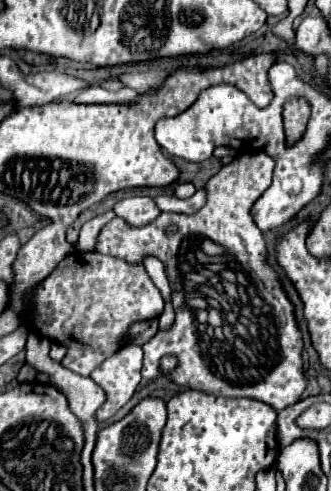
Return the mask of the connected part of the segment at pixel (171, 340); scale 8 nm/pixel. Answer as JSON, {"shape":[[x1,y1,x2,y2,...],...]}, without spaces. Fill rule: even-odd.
{"shape":[[253,153,253,155,237,155,229,165,221,167,221,171,207,183,207,205,203,209,199,209,197,213,193,215,179,215,179,213,161,213,161,217,157,217,157,221,153,221,153,225,145,225,141,229,129,229,125,227,125,221,121,221,119,217,111,219,109,225,105,225,97,237,97,247,95,251,97,253,103,253,103,255,113,255,113,257,119,257,119,259,125,259,125,261,143,261,145,257,157,257,163,265,165,265,165,275,171,283,171,289,173,289,173,307,175,307,175,325,169,329,169,331,159,331,157,335,151,337,151,341,147,341,143,345,143,369,141,369,141,375,145,379,161,379,161,371,159,371,159,359,167,353,173,353,179,357,179,367,175,371,171,371,167,377,173,379,175,383,181,383,181,385,187,385,191,389,201,389,201,391,207,391,207,393,215,393,215,395,225,395,225,397,249,397,249,399,259,399,259,401,265,401,267,405,271,405,273,409,281,411,293,403,297,403,307,387,307,377,305,377,305,371,303,371,303,359,301,359,301,351,303,351,303,335,301,335,301,329,297,325,297,319,295,319,295,307,293,303,289,301,281,281,279,281,279,275,277,271,269,265,267,261,267,245,265,245,265,239,263,239,263,233,257,229,257,225,253,223,251,219,251,207,253,203,261,197,261,193,271,185,271,177,273,177,273,167,275,167,275,161,273,157,269,157,267,153],[169,225,179,225,179,231,173,233,173,235,167,235,165,229],[211,241,219,247,219,253,207,253,205,251,205,243]]}

